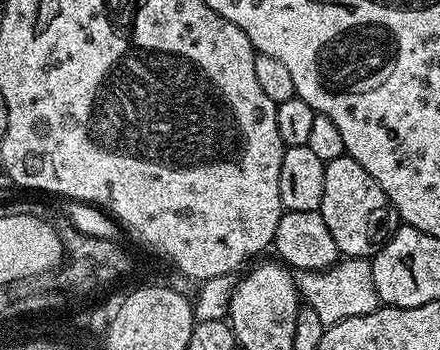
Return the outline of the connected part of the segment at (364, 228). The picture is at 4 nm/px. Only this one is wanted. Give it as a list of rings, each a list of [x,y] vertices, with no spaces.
[[[347,154],[326,163],[320,214],[327,222],[327,230],[331,230],[331,238],[335,238],[338,253],[345,258],[372,258],[399,224],[393,204],[379,182]]]

